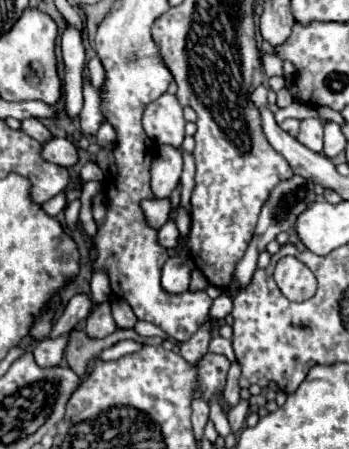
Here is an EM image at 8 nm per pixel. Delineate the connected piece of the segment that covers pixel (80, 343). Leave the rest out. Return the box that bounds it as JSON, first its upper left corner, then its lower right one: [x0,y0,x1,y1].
[66,329,146,377]

